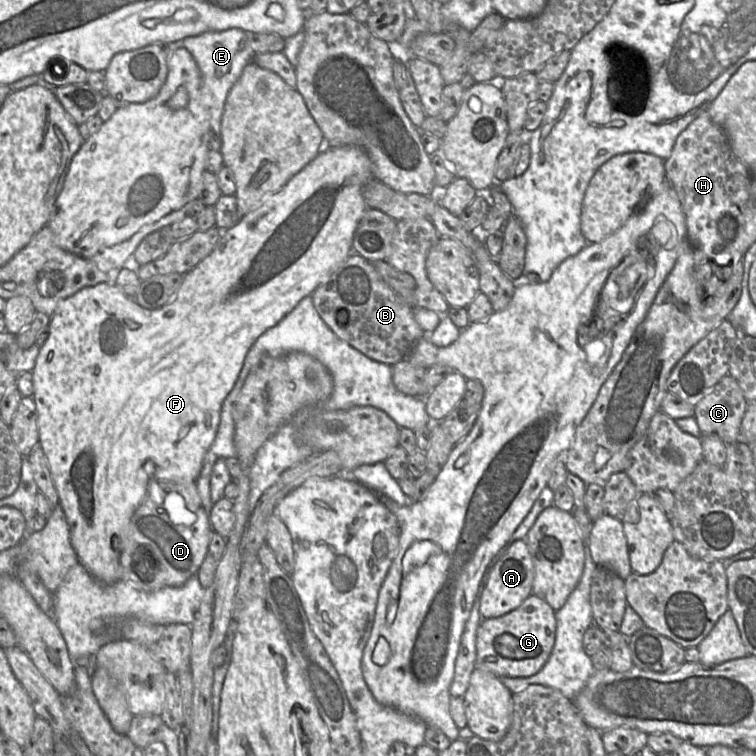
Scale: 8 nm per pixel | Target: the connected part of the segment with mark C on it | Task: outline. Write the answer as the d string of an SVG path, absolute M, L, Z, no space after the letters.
M727 374L695 405L694 418L702 435L717 435L728 445L739 440L747 406L739 384Z

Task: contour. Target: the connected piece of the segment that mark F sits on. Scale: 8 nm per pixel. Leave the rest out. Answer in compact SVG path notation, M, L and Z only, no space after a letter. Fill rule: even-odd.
M324 146L321 152L319 152L319 154L310 163L308 163L300 172L294 175L285 184L285 186L283 186L281 189L274 192L273 194L269 195L261 204L259 204L249 213L247 213L233 227L223 231L220 240L213 249L213 251L191 271L184 274L184 280L179 290L177 291L173 299L163 307L155 310L145 309L140 305L138 305L133 297L128 297L126 294L124 294L116 285L110 285L105 282L99 283L94 286L88 286L82 288L72 296L67 297L58 303L57 308L50 319L49 337L44 343L44 345L40 348L34 369L32 370L34 393L33 396L31 397L34 399L37 408L38 426L39 426L39 444L41 445L46 455L49 469L51 471L51 476L59 495L60 505L62 506L66 515L66 519L70 528L72 546L76 551L79 563L81 563L98 580L107 584L112 584L118 582L121 579L120 553L113 548L112 545L113 539L114 537L118 537L120 538L121 541L125 540L130 520L135 510L138 508L138 506L141 504L145 496L148 494L149 482L152 479L154 479L158 484L159 482L191 482L191 481L196 481L196 479L198 478L202 469L205 454L209 450L216 436L216 432L220 422L220 412L222 404L226 399L227 395L229 394L229 392L231 391L239 375L239 372L243 366L244 359L249 349L253 345L253 343L263 333L265 333L267 330L277 325L286 315L288 315L297 306L297 304L304 297L311 296L312 293L316 290L316 288L320 286L329 277L329 275L333 273L341 264L343 264L346 261L346 259L350 256L350 254L353 252L352 242L353 242L354 232L356 230L358 222L368 209L368 206L366 205L363 197L363 190L365 186L372 179L375 179L373 176L372 165L368 155L362 148L357 146L340 146L340 147ZM147 460L152 460L155 464L155 470L153 475L149 475L145 470L145 463L147 462Z

